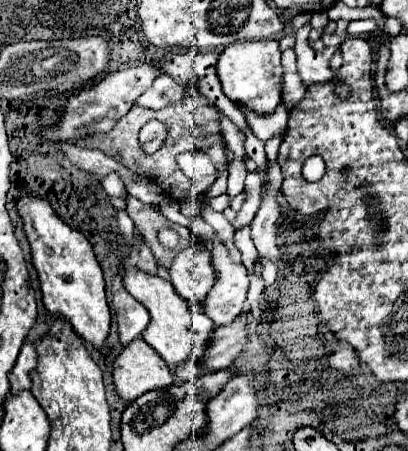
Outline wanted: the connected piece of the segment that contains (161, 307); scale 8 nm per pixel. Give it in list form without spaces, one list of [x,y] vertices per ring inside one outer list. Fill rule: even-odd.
[[[136,267],[124,269],[124,287],[150,311],[150,325],[142,333],[144,341],[168,363],[170,369],[184,365],[192,357],[204,357],[210,347],[210,333],[214,331],[214,323],[196,309],[190,309],[188,301],[182,299],[170,281],[164,281],[154,275],[146,275]]]

